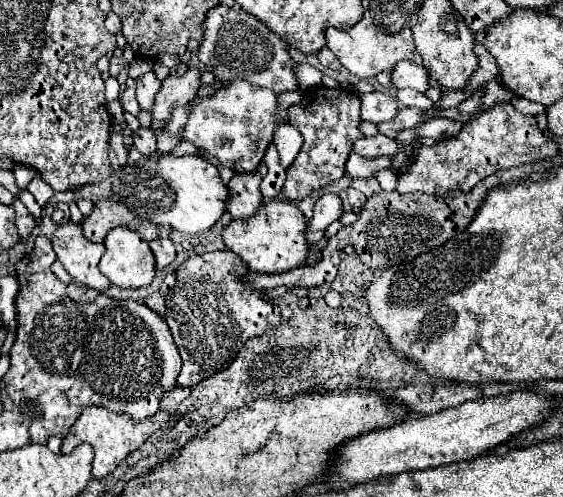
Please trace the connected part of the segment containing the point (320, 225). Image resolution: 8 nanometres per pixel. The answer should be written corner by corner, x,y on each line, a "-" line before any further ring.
326,193
316,201
314,215
312,215
312,219
308,219
306,227
310,231
324,231
332,221
340,219
340,215
342,215
340,197
334,195
334,193

